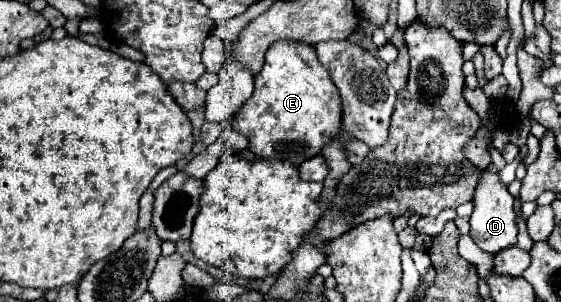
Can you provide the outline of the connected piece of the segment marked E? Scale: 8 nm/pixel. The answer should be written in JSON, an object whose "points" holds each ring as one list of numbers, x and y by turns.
{"points":[[275,41,265,53,261,71,255,75,253,95,233,115,233,127,249,139,249,149,265,159,279,159,301,165,305,159,319,155,327,141,337,137,341,129,341,97,327,69,323,69,319,63,315,47,301,41]]}

